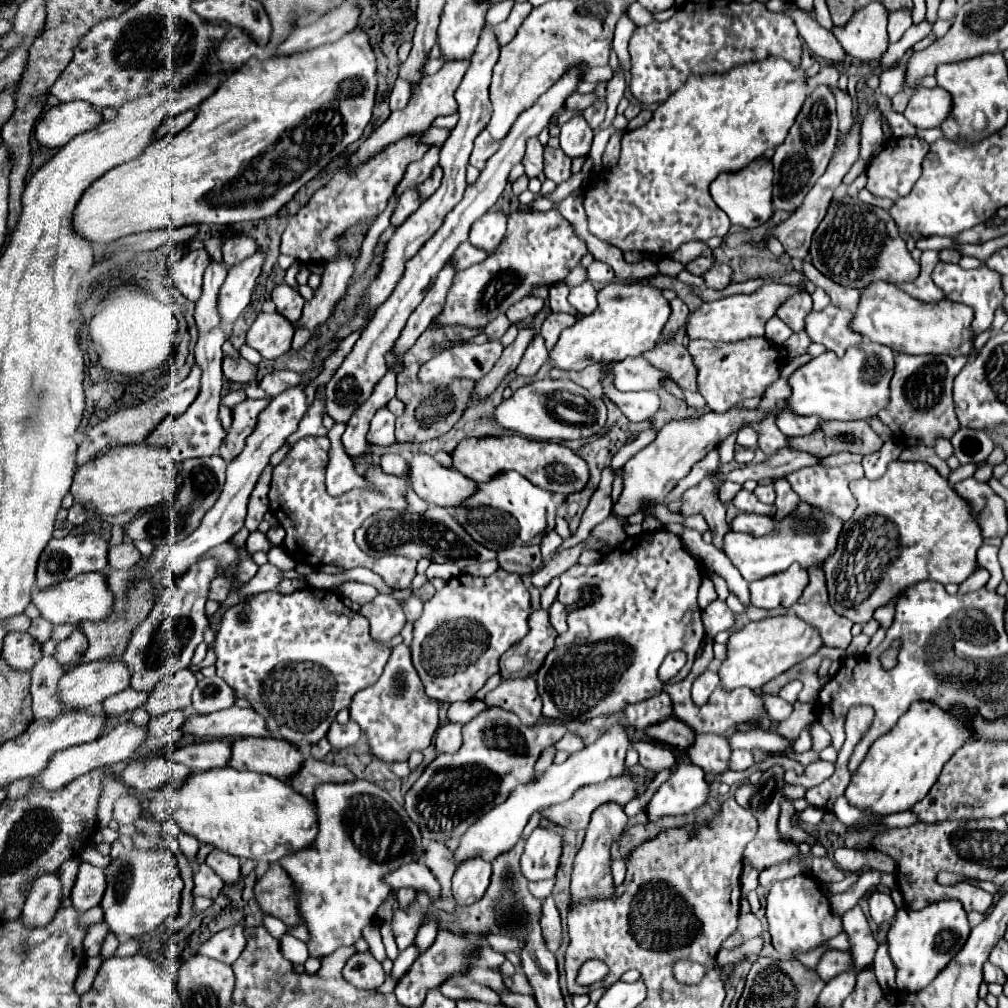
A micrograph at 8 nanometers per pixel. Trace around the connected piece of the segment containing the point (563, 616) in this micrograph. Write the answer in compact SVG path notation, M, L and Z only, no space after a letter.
M555 600L555 602L551 604L551 608L549 608L551 624L553 624L553 628L555 628L559 634L563 634L563 632L567 630L567 616L569 616L571 610L573 610L573 606L565 606L565 604L561 604L559 600Z

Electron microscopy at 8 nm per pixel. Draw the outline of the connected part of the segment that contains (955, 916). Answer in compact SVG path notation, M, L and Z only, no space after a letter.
M939 900L919 912L905 908L899 910L897 920L887 934L889 954L893 964L897 966L897 988L915 992L933 982L933 978L937 978L937 974L949 964L949 960L963 948L969 932L971 928L967 922L967 912L963 910L959 900Z

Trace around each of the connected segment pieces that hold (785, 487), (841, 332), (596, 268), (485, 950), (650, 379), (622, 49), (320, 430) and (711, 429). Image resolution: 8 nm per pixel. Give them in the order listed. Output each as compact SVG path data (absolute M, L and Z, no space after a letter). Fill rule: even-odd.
M785 478L775 480L775 492L777 492L777 500L775 500L777 514L775 514L775 520L791 516L793 510L799 506L799 496L791 490L791 486L789 486L789 482Z
M829 304L825 310L813 310L807 316L805 330L813 342L819 342L837 356L843 356L849 346L859 346L863 340L861 334L851 330L851 320L853 314L849 310L841 310Z
M591 262L587 266L587 278L591 282L611 282L615 278L615 274L613 274L613 270L609 270L609 266L599 264L599 262Z
M481 946L481 950L477 950L477 958L483 960L487 966L499 966L499 964L503 964L503 960L505 960L503 954L495 952L495 950L489 948L489 946Z
M639 356L607 364L605 376L613 378L613 386L617 386L617 390L631 392L631 390L657 390L661 386L659 382L665 376L665 372L657 370L643 356Z
M627 12L621 16L621 20L617 22L617 28L615 28L615 38L613 38L613 48L619 56L619 62L625 66L625 72L629 72L629 52L627 52L627 44L629 44L629 38L633 36L633 30L637 26L633 24L633 20L627 16Z
M319 390L315 392L315 400L309 408L309 412L305 414L305 418L299 424L299 430L295 434L289 436L289 444L293 446L297 440L301 440L303 436L325 436L327 430L323 426L323 402L319 400Z
M735 406L725 414L709 412L699 418L673 420L665 424L649 446L639 450L623 464L623 490L613 504L613 514L619 518L627 518L635 512L641 512L647 502L665 500L665 496L677 486L677 482L691 472L691 466L695 462L703 460L721 440L737 432L743 422L755 422L761 418L761 410L741 410L741 406Z

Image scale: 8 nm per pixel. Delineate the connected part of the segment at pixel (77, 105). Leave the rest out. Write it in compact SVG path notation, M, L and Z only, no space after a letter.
M75 100L49 108L35 126L35 138L41 146L61 148L81 132L93 130L103 122L101 112L89 102Z

